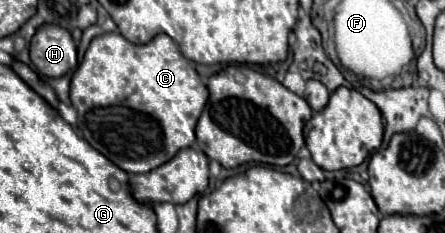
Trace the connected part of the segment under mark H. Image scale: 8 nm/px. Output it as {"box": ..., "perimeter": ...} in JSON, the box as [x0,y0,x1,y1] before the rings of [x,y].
{"box":[31,24,77,78],"perimeter":[[[45,24],[31,40],[31,62],[45,78],[61,78],[77,66],[77,48],[65,28]]]}

